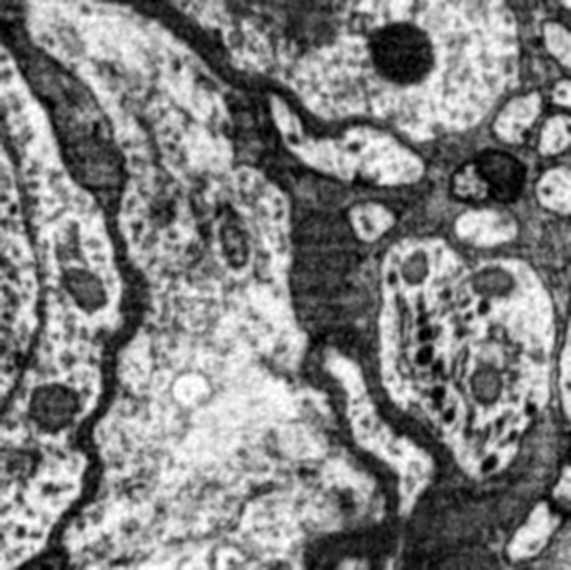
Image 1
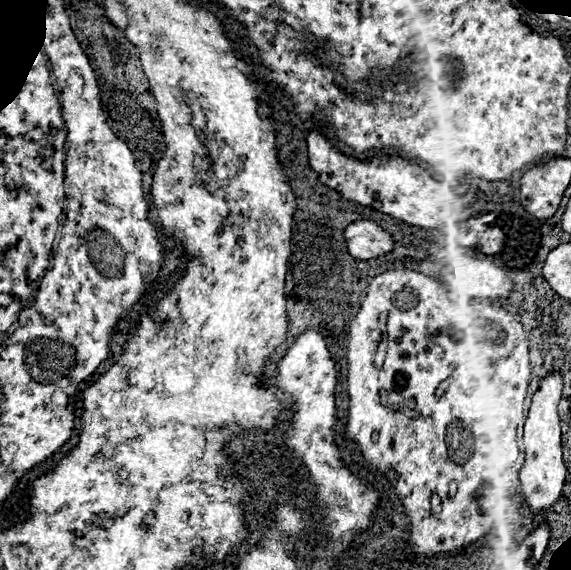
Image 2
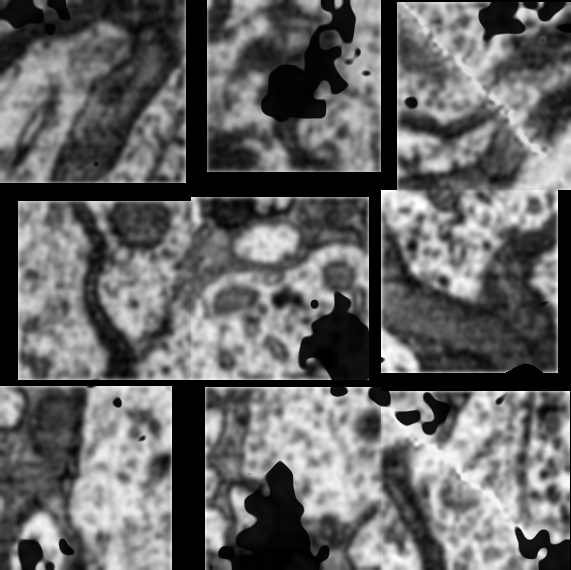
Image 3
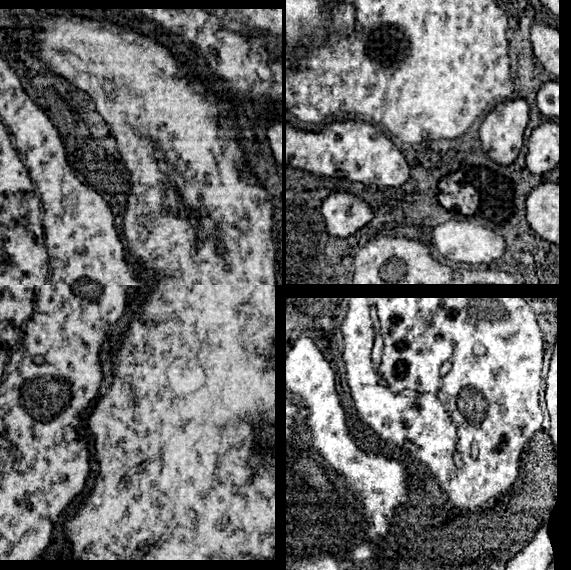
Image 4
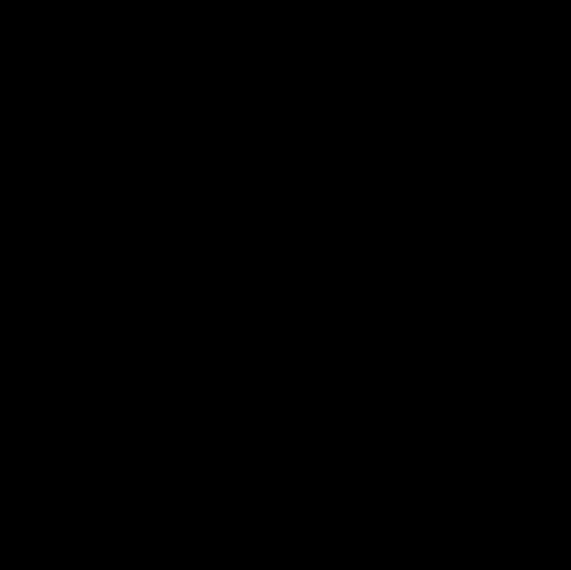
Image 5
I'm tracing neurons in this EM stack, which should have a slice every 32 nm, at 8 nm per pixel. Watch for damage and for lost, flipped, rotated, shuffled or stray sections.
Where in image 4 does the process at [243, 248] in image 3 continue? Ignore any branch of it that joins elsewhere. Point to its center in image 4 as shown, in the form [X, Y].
[467, 242]

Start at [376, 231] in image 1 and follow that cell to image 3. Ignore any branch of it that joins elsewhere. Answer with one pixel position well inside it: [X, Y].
[1, 407]

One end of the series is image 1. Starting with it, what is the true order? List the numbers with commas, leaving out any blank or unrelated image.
1, 4, 2, 3

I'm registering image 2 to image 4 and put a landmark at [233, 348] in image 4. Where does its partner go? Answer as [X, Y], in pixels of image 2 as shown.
[229, 362]

